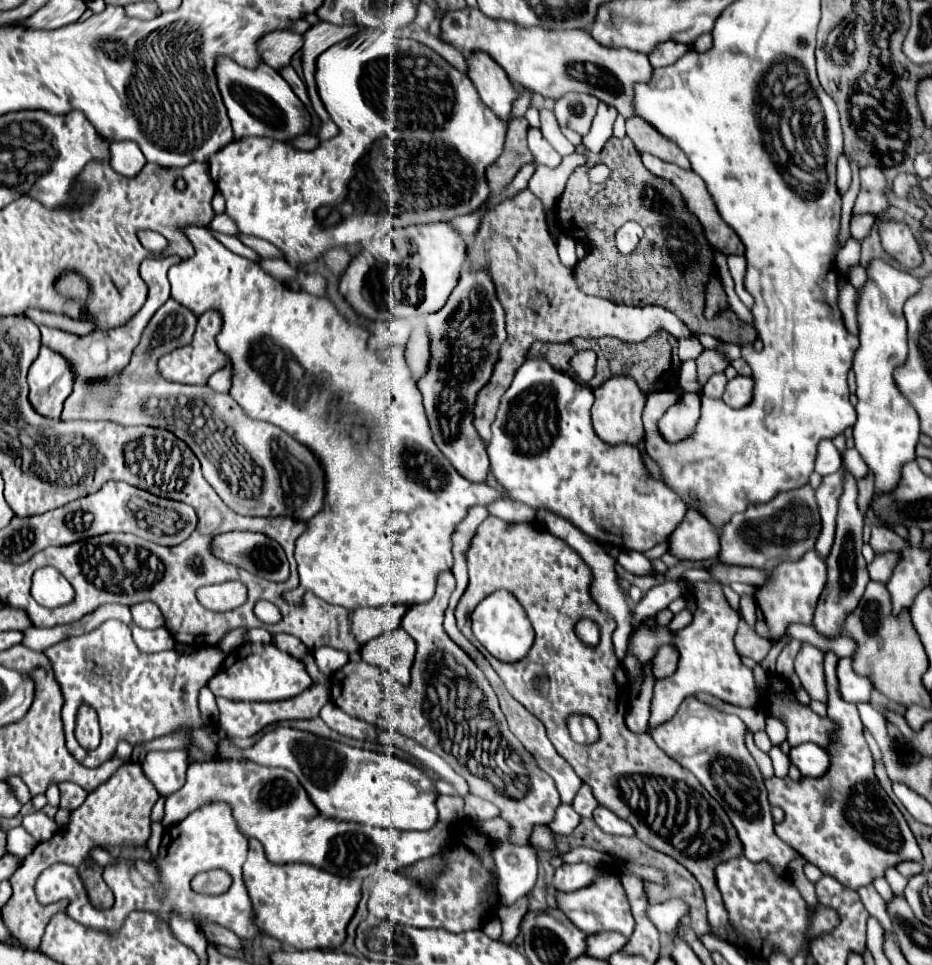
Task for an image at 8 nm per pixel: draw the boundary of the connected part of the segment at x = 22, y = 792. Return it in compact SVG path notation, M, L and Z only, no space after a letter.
M7 777L5 779L5 783L11 787L11 791L13 791L13 795L19 799L19 803L27 803L27 801L31 801L31 795L29 795L29 789L27 789L27 785L21 781L21 777Z

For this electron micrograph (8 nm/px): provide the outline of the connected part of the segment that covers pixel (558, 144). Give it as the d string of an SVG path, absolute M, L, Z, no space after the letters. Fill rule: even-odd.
M541 109L541 131L543 137L561 153L561 155L571 155L575 147L569 143L569 139L561 133L561 127L555 119L555 113L549 109Z

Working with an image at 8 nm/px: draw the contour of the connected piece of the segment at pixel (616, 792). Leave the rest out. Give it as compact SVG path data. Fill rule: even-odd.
M487 517L479 525L473 541L469 543L465 557L467 557L467 565L469 565L469 585L467 585L459 605L455 609L457 627L461 629L461 633L473 645L477 643L477 639L471 631L469 615L475 609L475 605L481 599L485 599L487 595L491 595L493 591L507 589L509 593L513 593L517 597L517 601L523 605L523 609L533 625L533 631L535 631L535 641L533 641L527 657L519 662L506 663L489 655L489 653L485 653L485 657L493 665L493 669L503 679L507 691L527 711L531 711L535 717L539 717L539 721L545 725L547 735L549 735L551 743L555 745L555 749L559 751L559 755L573 767L583 783L593 789L593 795L599 801L599 805L603 805L603 807L611 809L613 813L617 813L619 817L627 819L637 829L637 837L643 843L647 843L649 847L653 847L665 855L671 855L675 861L679 861L685 869L689 869L695 875L695 879L699 881L699 885L703 889L705 903L707 903L707 917L709 917L715 933L723 939L729 939L739 949L745 949L741 939L731 937L731 933L725 925L727 913L723 909L723 901L721 901L719 889L715 885L715 875L713 875L713 869L717 863L741 855L741 841L739 841L729 817L721 815L721 821L715 821L713 831L711 831L711 813L715 813L715 807L711 805L709 813L701 813L703 809L697 809L697 805L695 805L695 813L699 817L699 831L693 833L693 837L685 849L673 847L665 837L657 835L647 825L647 821L643 817L639 817L641 793L635 789L637 777L651 775L651 777L661 777L665 781L683 781L685 785L695 785L695 787L701 787L701 783L697 781L697 777L689 769L677 765L677 761L673 761L669 755L665 755L655 745L655 741L649 733L637 735L627 729L627 725L623 721L623 713L619 711L619 695L623 695L623 699L627 697L623 687L629 687L627 685L629 679L627 679L623 667L619 673L621 661L617 659L615 647L611 641L611 635L617 629L617 623L613 621L613 617L599 611L599 607L595 605L595 601L589 595L589 585L593 579L589 565L585 565L585 561L581 561L581 557L573 549L569 549L569 545L565 545L565 541L561 541L553 533L535 529L533 525L527 525L527 523L511 525L511 529L509 529L505 525L505 521L501 521L497 517ZM583 617L593 619L599 625L601 639L595 647L585 645L575 635L575 625ZM577 707L591 707L591 715L593 715L593 719L597 719L599 731L603 731L603 737L597 741L597 745L587 747L587 745L579 745L571 739L565 721L573 711L577 711ZM711 835L713 835L713 841L719 839L717 845L713 845ZM699 849L707 849L707 851L703 855L693 855Z

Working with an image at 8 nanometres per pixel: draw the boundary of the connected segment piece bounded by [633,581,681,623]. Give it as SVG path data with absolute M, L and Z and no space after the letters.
M675 581L659 583L657 587L649 589L645 597L637 603L633 617L637 617L637 623L643 623L645 619L653 619L661 609L667 609L671 601L675 601L681 595L681 589Z

